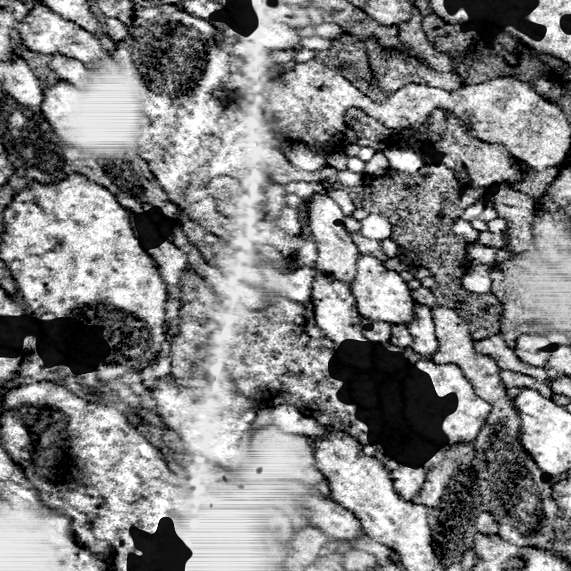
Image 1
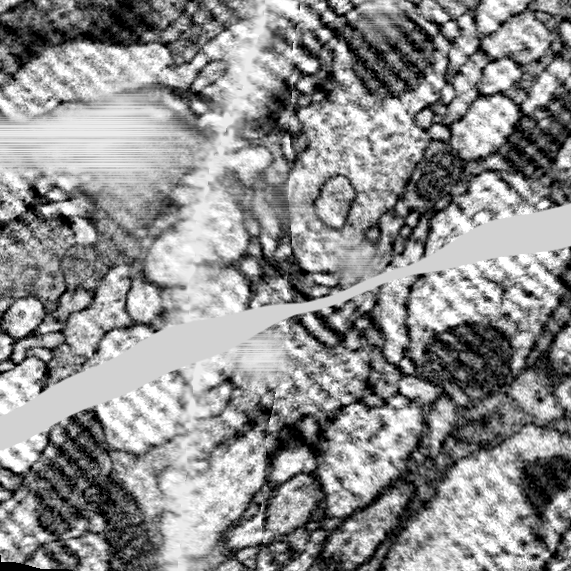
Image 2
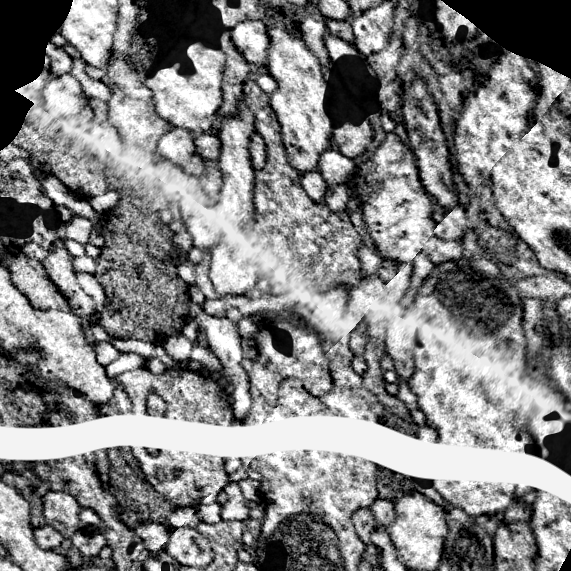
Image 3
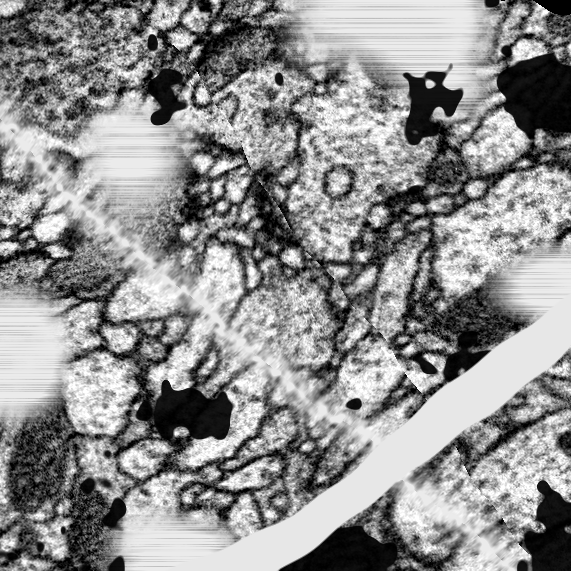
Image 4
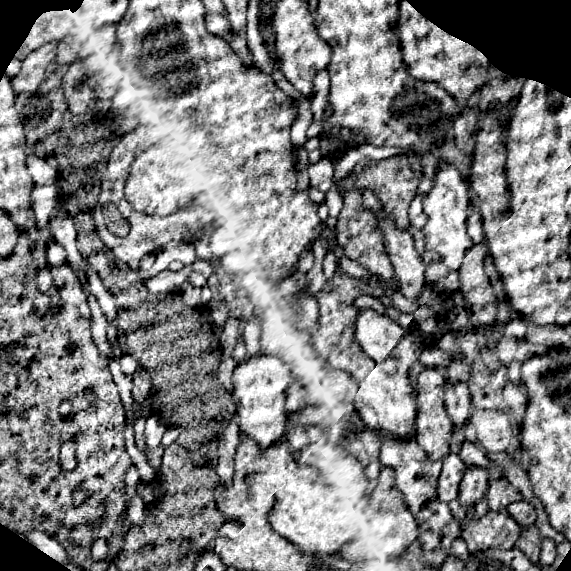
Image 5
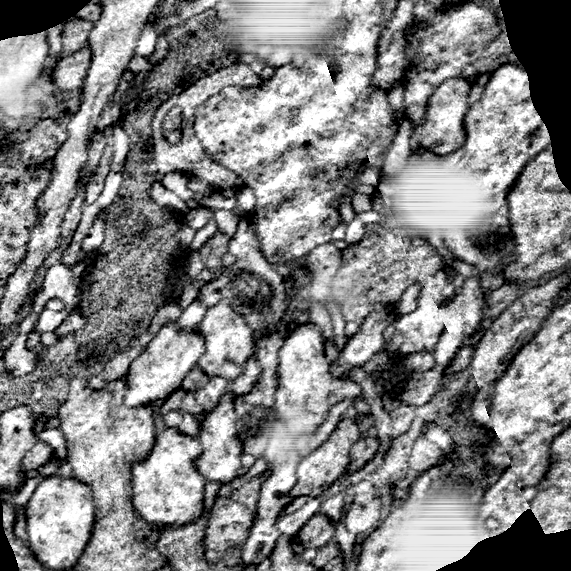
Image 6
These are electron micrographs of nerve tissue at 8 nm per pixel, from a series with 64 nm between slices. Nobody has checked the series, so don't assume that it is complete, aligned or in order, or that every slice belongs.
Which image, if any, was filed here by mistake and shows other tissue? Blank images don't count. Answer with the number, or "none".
none

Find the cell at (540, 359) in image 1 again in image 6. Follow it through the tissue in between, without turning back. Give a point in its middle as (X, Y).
(39, 454)

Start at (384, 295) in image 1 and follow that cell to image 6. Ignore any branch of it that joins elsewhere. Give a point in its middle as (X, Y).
(172, 354)

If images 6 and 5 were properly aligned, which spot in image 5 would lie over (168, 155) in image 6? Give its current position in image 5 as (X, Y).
(131, 247)

